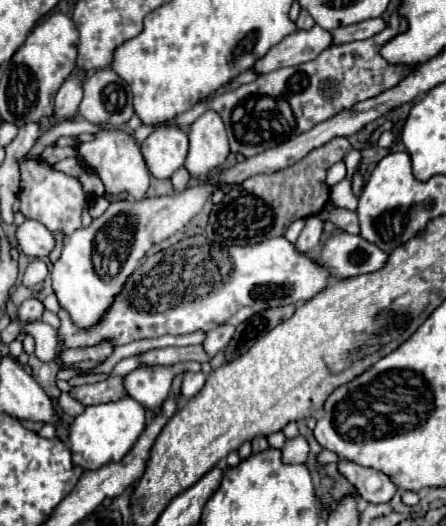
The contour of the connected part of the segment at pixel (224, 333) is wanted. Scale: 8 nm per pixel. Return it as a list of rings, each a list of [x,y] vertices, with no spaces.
[[[219,324],[217,328],[209,330],[207,338],[203,342],[207,354],[215,356],[221,348],[225,348],[229,344],[229,340],[233,338],[233,332],[235,332],[235,326],[231,326],[231,324]]]

